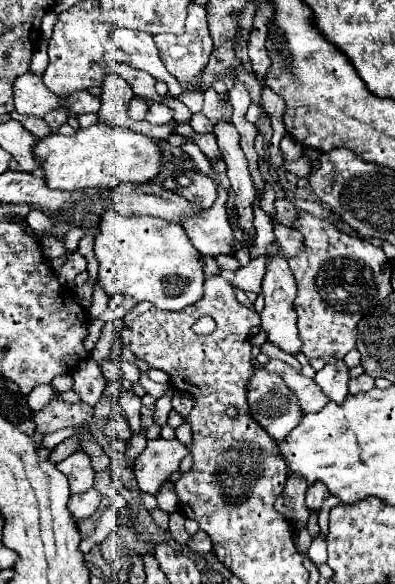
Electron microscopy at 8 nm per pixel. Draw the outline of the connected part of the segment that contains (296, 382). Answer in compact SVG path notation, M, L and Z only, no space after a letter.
M270 360L266 366L262 366L266 372L276 372L280 374L286 384L290 388L294 388L298 400L300 400L300 406L302 406L302 412L304 414L310 414L310 412L318 412L322 406L328 404L326 400L326 394L318 388L318 384L314 384L314 378L306 378L302 376L300 372L296 372L292 366L288 366L286 362L282 360Z

